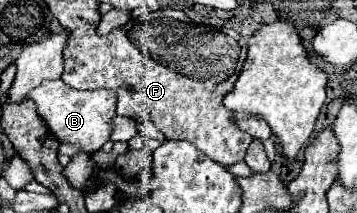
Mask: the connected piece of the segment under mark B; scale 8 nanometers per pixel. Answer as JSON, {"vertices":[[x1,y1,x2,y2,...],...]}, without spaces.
{"vertices":[[44,80,38,88,30,92,30,98,36,102,40,118,46,122,50,132,70,144,78,144,84,152,92,154,110,140,112,120,116,118,116,94,114,90,74,90,62,80]]}

